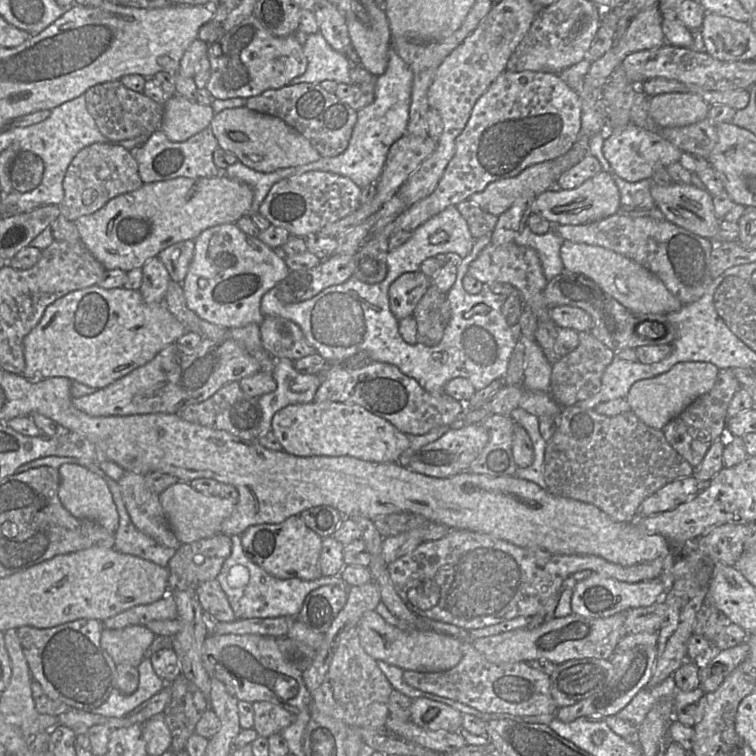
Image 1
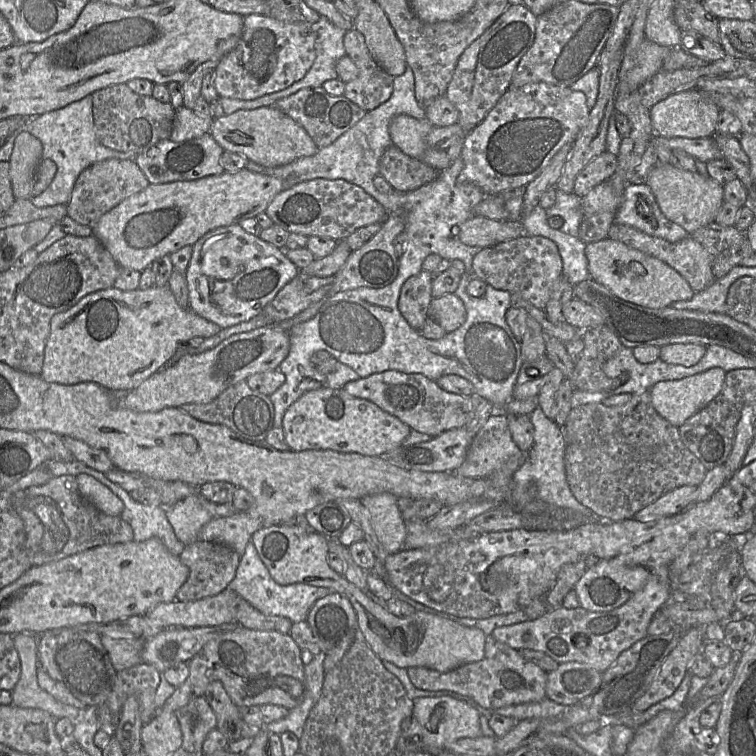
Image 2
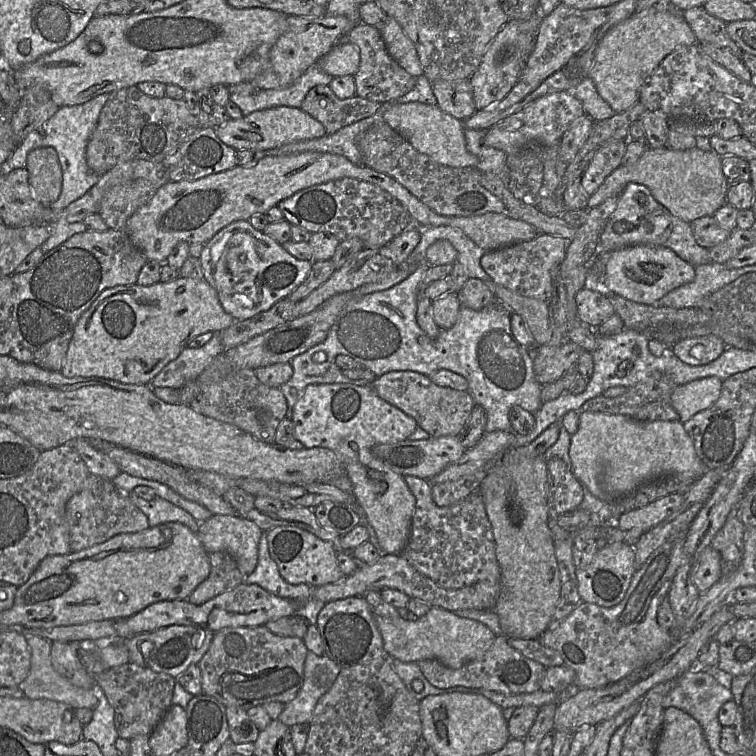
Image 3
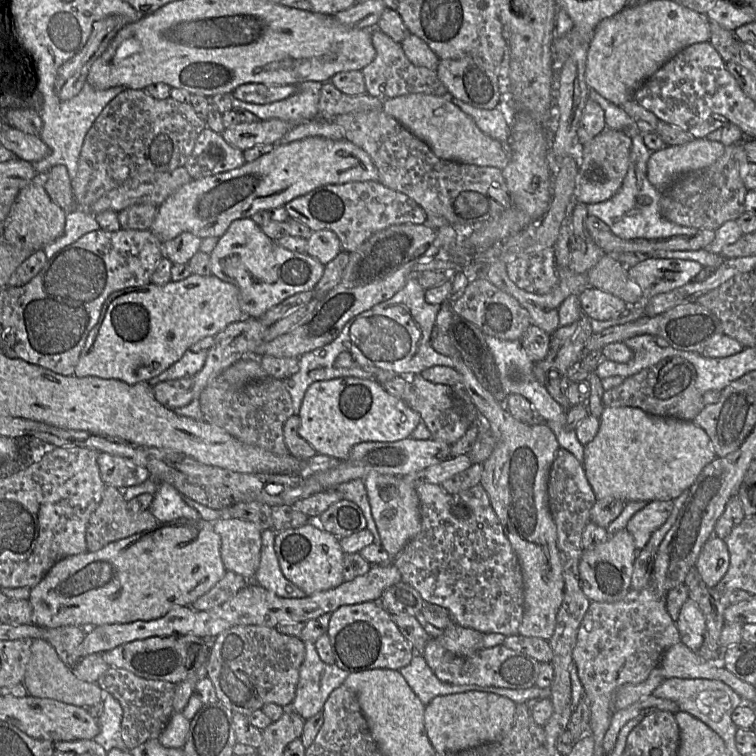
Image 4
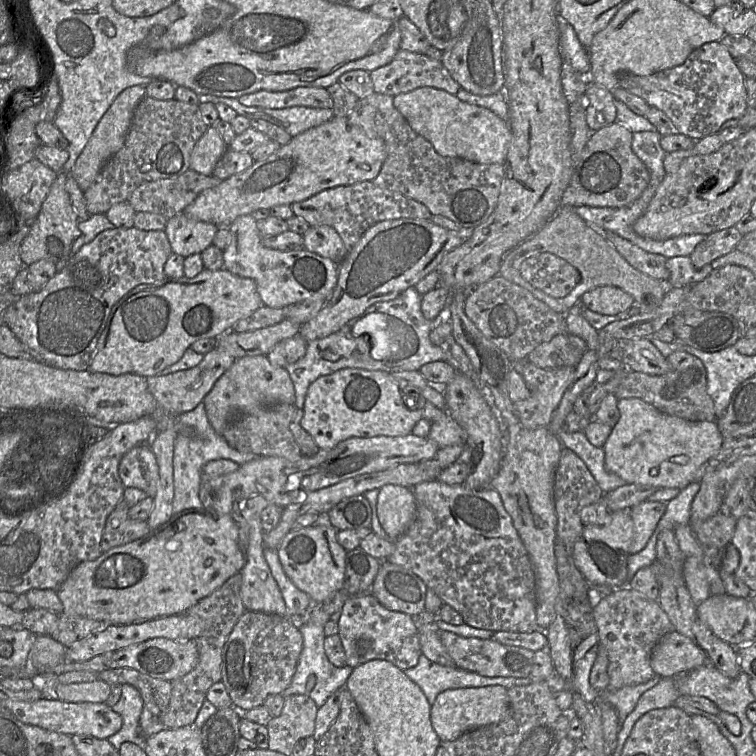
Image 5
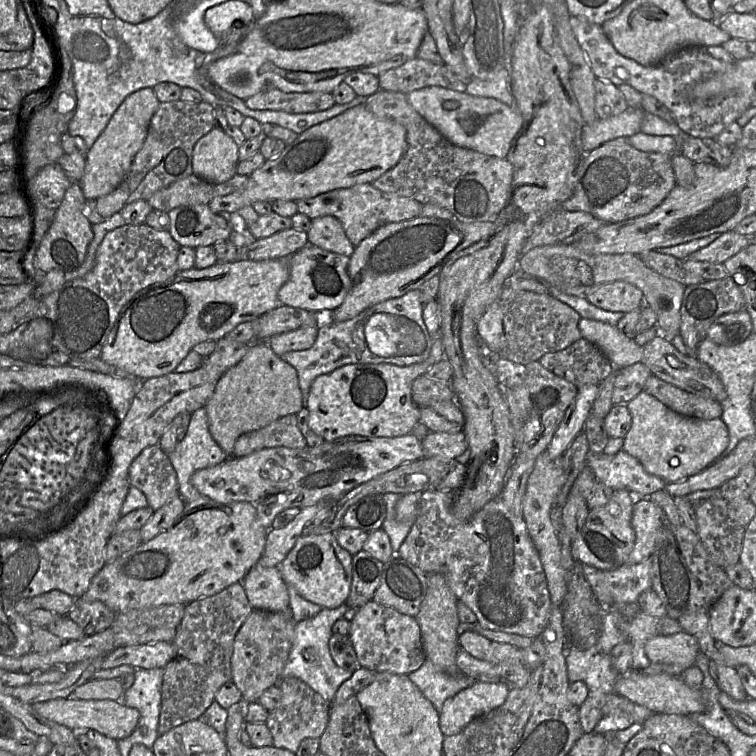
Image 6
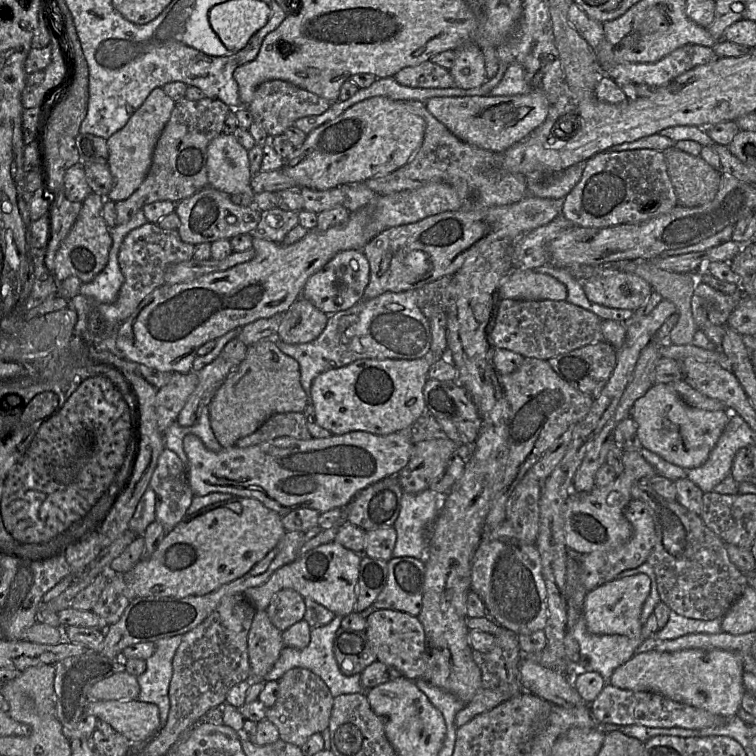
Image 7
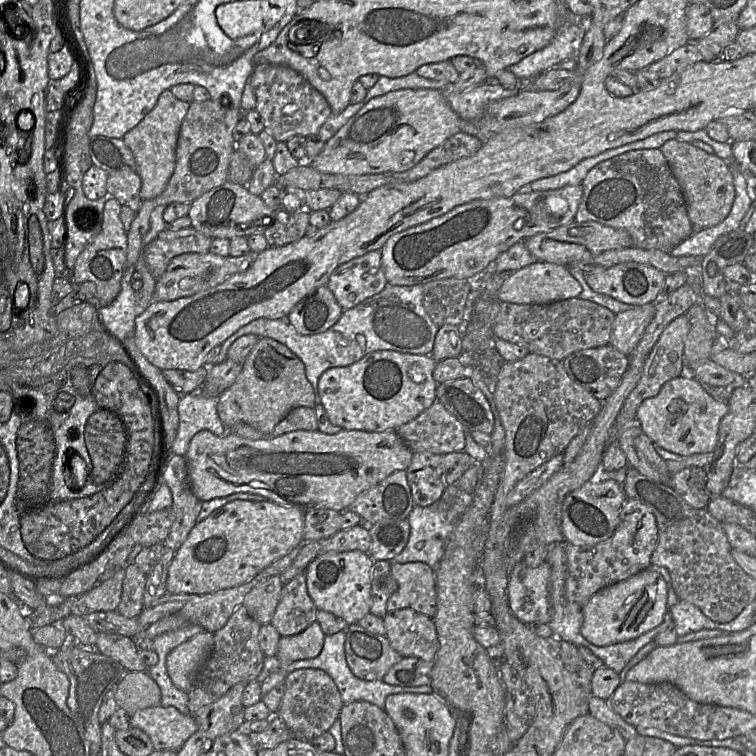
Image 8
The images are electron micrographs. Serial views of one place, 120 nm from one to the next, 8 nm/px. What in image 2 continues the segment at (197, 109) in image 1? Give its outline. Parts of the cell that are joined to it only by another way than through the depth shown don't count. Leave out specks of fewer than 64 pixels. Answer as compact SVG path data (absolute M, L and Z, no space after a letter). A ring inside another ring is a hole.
M181 106L175 110L170 140L185 142L210 132L214 120L197 115L194 110Z

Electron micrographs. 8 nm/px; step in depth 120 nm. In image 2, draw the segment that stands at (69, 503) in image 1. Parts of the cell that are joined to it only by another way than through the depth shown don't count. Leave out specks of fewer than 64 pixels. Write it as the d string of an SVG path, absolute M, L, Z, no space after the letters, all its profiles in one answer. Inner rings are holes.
M80 473L76 476L81 496L97 509L110 516L121 516L124 503L112 490L98 479Z

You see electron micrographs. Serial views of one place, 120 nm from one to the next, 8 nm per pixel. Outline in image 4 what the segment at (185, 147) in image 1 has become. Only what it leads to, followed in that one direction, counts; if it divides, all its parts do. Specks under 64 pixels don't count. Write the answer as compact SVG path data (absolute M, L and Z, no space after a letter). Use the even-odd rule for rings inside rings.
M206 127L196 139L192 154L183 166L193 180L227 172L244 165L243 151L230 146Z

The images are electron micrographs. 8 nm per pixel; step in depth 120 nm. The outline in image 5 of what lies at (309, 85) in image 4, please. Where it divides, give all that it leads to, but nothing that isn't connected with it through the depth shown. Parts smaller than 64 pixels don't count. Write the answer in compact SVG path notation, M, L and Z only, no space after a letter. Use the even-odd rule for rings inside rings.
M204 95L202 99L217 103L221 102L232 109L239 115L248 118L261 118L274 125L283 128L292 137L297 136L304 131L323 124L330 120L333 115L332 109L309 108L305 106L294 106L283 109L263 108L259 106L245 106L241 104L238 98Z

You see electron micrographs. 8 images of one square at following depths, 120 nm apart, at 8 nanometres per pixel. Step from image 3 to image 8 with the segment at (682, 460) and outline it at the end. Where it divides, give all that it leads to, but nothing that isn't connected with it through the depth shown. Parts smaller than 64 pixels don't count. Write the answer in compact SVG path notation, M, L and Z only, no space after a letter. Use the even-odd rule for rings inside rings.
M680 376L666 382L656 396L644 400L636 420L655 446L687 457L714 451L719 424L728 411L728 404L715 400L694 377Z

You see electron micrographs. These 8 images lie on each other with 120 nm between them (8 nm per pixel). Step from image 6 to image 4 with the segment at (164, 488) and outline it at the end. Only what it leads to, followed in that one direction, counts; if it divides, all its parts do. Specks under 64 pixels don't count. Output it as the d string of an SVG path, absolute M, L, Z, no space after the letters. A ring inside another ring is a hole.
M100 452L97 463L103 482L116 488L139 485L150 478L146 468L121 456Z

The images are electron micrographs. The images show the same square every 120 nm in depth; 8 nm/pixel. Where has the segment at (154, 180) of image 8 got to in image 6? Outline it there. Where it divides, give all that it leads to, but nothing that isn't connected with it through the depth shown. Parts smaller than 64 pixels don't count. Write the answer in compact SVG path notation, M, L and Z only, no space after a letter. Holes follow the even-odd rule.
M143 88L127 96L120 104L106 128L85 154L85 172L79 184L87 200L108 195L120 185L135 155L143 146L151 118L160 103L152 88Z

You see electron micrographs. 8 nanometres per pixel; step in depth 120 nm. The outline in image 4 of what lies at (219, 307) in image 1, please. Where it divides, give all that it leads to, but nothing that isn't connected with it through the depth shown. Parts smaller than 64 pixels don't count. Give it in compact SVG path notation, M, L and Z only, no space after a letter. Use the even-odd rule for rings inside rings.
M251 218L233 221L210 254L211 274L239 289L245 317L259 318L285 299L314 290L325 266L308 254L291 252L266 236Z

